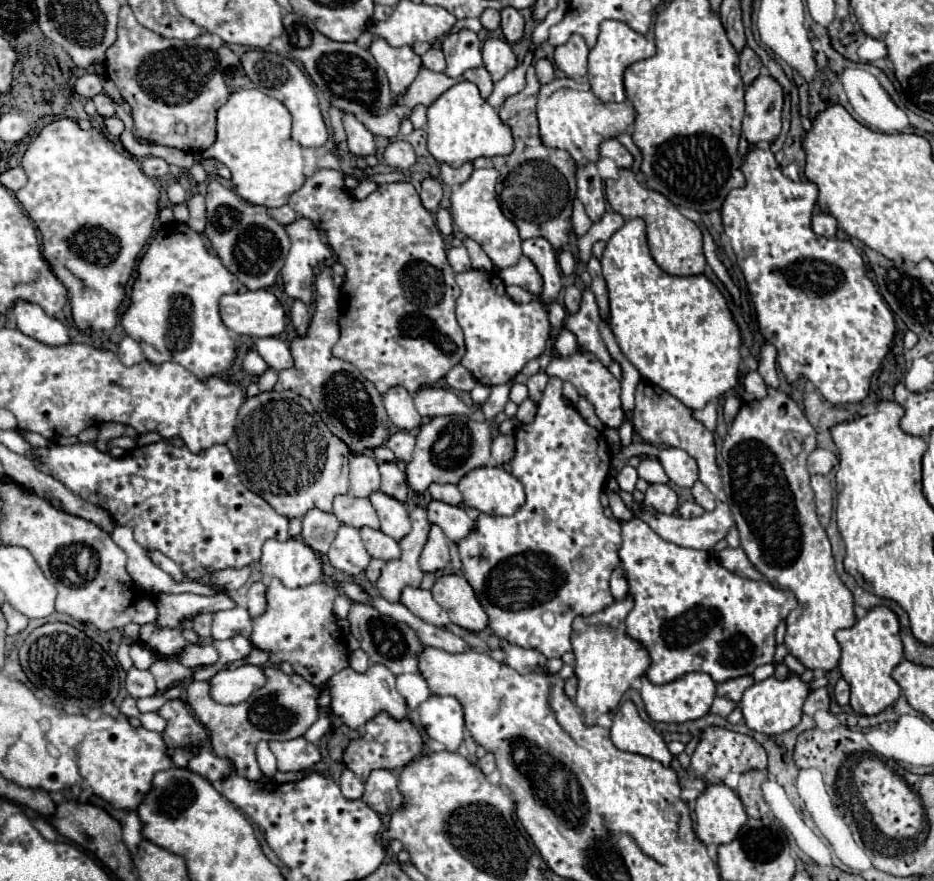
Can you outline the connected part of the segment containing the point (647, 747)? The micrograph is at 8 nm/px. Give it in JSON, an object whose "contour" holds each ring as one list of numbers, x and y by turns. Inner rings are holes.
{"contour":[[625,701,613,715,613,725,611,725,611,741,617,749,637,753,651,757,665,767,671,763,673,755,667,749,667,743,663,737,649,725,645,723,635,705,631,701]]}

